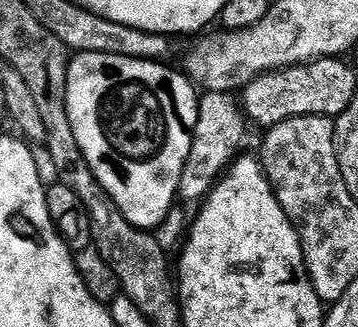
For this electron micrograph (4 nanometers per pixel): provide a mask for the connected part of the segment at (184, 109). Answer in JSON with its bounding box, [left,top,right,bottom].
[67,52,201,232]

